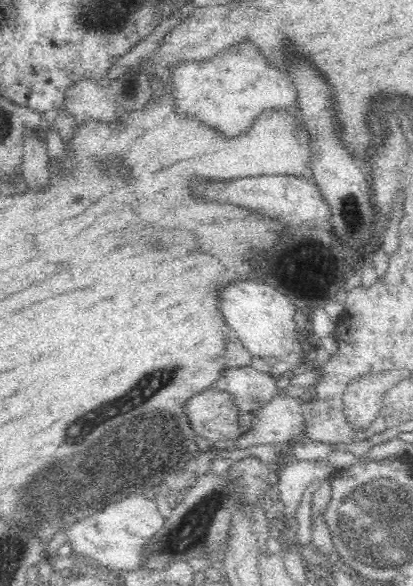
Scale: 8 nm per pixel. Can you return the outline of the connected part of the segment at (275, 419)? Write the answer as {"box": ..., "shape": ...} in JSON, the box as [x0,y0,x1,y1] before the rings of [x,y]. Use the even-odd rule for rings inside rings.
{"box":[236,396,305,447],"shape":[[[274,396],[253,413],[251,430],[236,439],[237,447],[252,445],[292,443],[304,438],[305,425],[301,403],[296,397]]]}

